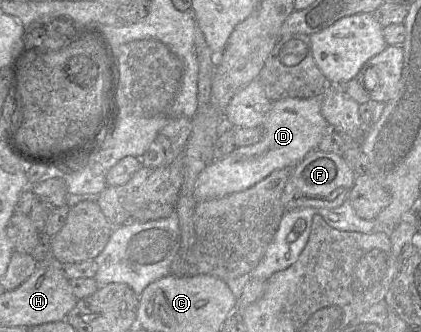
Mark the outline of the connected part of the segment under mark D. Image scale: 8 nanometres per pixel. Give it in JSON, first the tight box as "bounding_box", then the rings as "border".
{"bounding_box":[193,96,332,201],"border":[[[319,96],[307,99],[286,98],[274,101],[264,118],[261,128],[263,137],[259,142],[250,146],[237,147],[226,157],[211,161],[205,167],[194,185],[193,196],[196,201],[223,197],[244,191],[266,178],[275,170],[293,168],[307,154],[317,149],[323,136],[332,129],[321,113],[321,97]]]}

